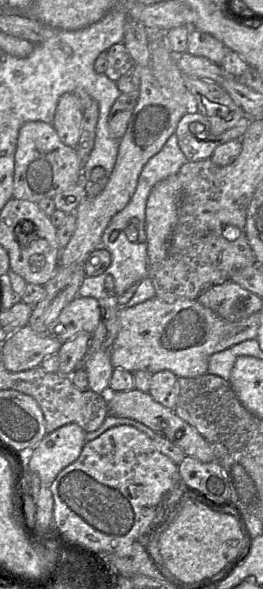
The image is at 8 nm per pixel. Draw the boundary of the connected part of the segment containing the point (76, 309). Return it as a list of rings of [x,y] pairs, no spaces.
[[[76,296],[48,326],[48,335],[61,343],[80,331],[93,334],[100,321],[98,300]]]

